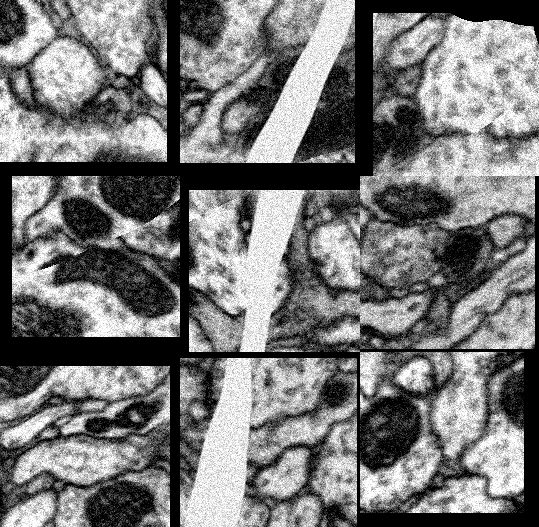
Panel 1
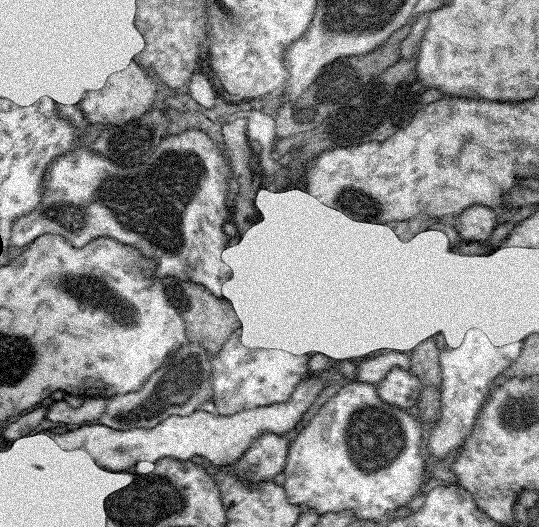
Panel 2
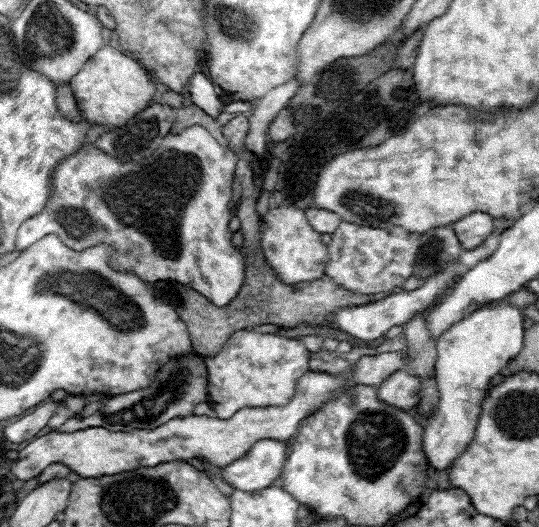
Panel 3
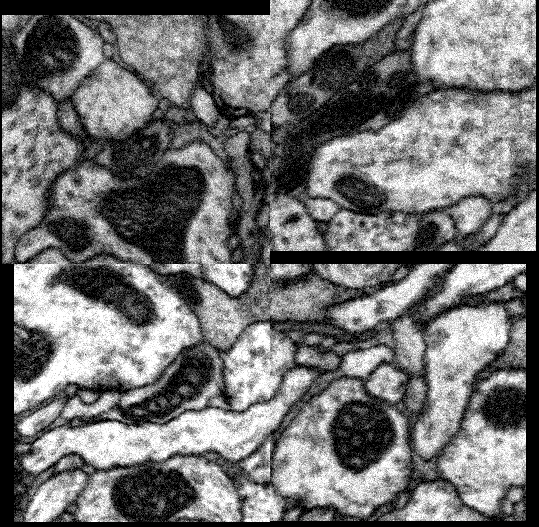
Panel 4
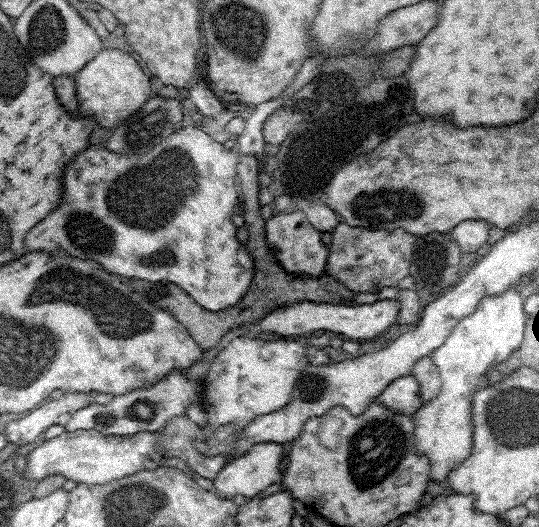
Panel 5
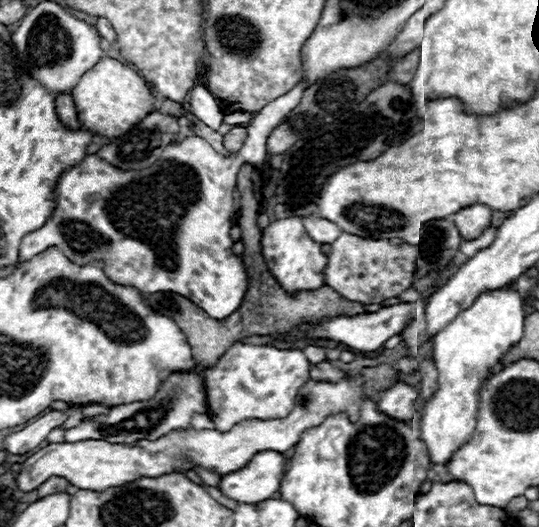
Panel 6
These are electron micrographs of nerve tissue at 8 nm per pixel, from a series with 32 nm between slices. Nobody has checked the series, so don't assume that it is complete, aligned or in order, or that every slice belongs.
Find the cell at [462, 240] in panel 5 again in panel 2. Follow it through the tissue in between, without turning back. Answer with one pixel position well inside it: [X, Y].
[478, 223]

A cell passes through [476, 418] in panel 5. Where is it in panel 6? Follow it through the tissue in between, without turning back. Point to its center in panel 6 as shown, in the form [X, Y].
[527, 429]

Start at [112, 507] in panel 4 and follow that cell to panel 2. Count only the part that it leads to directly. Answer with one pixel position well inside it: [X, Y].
[174, 493]

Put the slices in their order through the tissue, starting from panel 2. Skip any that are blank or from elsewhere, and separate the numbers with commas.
2, 4, 3, 6, 1, 5

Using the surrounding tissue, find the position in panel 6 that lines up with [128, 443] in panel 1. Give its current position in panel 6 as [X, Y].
[140, 450]

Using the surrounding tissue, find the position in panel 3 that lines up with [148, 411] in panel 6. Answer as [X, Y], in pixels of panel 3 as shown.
[148, 400]

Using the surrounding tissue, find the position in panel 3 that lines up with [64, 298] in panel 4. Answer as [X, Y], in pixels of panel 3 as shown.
[51, 304]

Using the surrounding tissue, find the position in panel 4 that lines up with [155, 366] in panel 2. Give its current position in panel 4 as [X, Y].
[168, 360]

